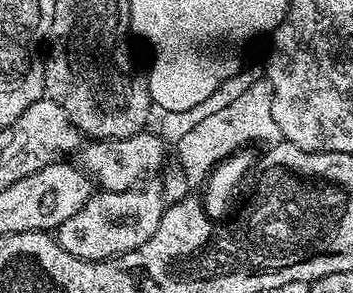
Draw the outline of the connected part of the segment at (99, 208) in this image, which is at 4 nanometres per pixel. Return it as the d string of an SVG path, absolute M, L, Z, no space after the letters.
M149 187L94 192L87 203L83 203L83 207L79 207L79 211L67 219L67 223L56 229L57 241L67 252L88 261L107 261L147 243L147 239L151 239L159 227L167 201L161 198L159 190L145 188Z

